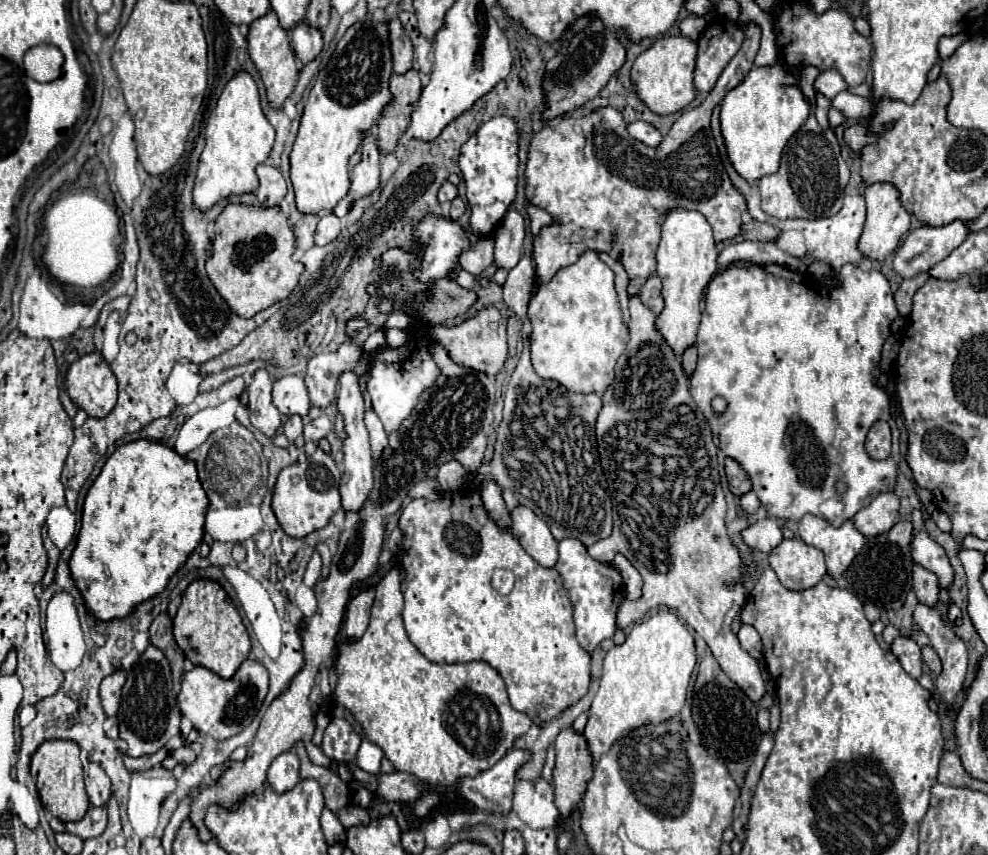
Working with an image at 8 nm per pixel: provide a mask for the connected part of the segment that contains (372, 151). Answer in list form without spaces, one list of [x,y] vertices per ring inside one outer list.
[[[373,131],[363,133],[363,141],[361,141],[359,149],[361,149],[361,161],[353,169],[351,191],[334,209],[335,215],[339,218],[347,214],[349,201],[359,199],[363,195],[369,195],[379,187],[379,157],[381,157],[381,151],[379,151],[379,145],[377,145],[377,139],[375,139]]]

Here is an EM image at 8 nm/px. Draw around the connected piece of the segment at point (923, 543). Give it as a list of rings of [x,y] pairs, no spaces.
[[[923,529],[911,541],[911,555],[913,561],[923,565],[925,569],[933,571],[939,577],[941,587],[949,587],[953,581],[953,567],[949,565],[947,553],[943,547]]]

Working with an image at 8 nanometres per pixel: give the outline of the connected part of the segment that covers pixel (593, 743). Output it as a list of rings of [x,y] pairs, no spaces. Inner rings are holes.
[[[659,611],[647,621],[631,627],[625,643],[615,645],[605,655],[601,687],[589,709],[583,735],[589,741],[593,763],[631,729],[645,723],[661,723],[675,717],[687,699],[687,687],[697,665],[693,637],[673,611]]]

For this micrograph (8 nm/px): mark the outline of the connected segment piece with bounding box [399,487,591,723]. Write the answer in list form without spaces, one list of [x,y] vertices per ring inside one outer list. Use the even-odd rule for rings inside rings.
[[[471,487],[471,503],[469,497],[467,499],[457,499],[457,491],[453,493],[445,493],[439,499],[413,499],[407,503],[407,507],[403,509],[401,517],[399,517],[399,527],[403,531],[402,550],[403,559],[401,559],[401,591],[405,597],[405,609],[403,609],[403,621],[405,621],[405,629],[407,635],[411,639],[411,643],[433,663],[467,663],[467,661],[485,661],[489,663],[493,669],[499,671],[499,675],[503,677],[505,685],[507,685],[507,693],[509,693],[509,701],[511,707],[529,715],[531,719],[535,719],[535,723],[539,721],[551,721],[557,715],[561,715],[561,711],[573,703],[577,703],[589,689],[589,679],[591,679],[591,655],[585,653],[585,649],[581,649],[581,645],[575,639],[575,625],[573,625],[573,605],[571,599],[563,587],[561,575],[557,571],[551,569],[543,569],[539,563],[535,563],[519,545],[519,541],[513,537],[511,531],[501,529],[489,515],[489,511],[485,511],[483,501],[481,501],[481,493],[479,489]],[[493,569],[511,569],[515,573],[515,587],[509,595],[499,595],[493,591],[491,587],[491,573]]]

